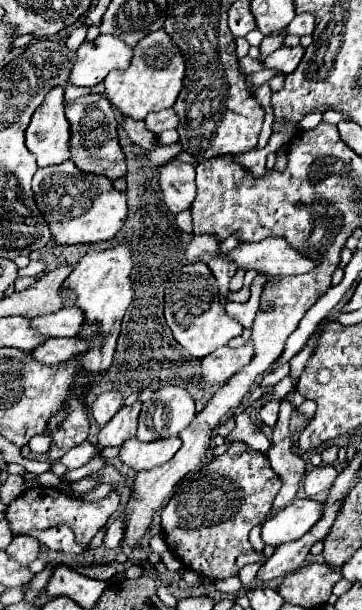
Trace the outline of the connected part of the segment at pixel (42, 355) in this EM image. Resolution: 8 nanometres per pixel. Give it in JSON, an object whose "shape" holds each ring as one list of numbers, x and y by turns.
{"shape":[[47,339,45,343,37,345,31,355,35,361,43,365,59,365,75,357,77,353,83,353,87,349,85,341,79,339]]}

